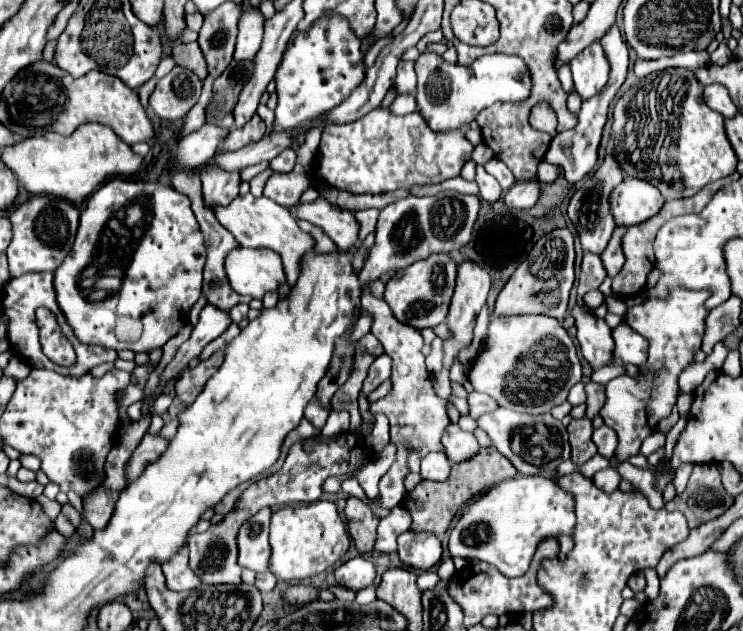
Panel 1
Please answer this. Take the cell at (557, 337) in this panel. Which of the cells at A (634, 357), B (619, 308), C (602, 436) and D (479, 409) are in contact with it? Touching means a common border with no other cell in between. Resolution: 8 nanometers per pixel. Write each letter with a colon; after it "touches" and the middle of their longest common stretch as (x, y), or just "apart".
A: apart
B: apart
C: apart
D: touches (488, 395)

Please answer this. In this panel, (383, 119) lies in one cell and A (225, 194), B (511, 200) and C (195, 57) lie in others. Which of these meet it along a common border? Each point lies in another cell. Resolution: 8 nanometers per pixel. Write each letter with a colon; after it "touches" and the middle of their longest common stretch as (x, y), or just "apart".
A: apart
B: apart
C: apart

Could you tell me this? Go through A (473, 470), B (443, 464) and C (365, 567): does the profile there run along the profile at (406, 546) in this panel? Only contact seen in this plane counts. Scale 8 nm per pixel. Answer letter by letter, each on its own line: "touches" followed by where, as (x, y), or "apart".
A: touches (426, 531)
B: apart
C: apart

